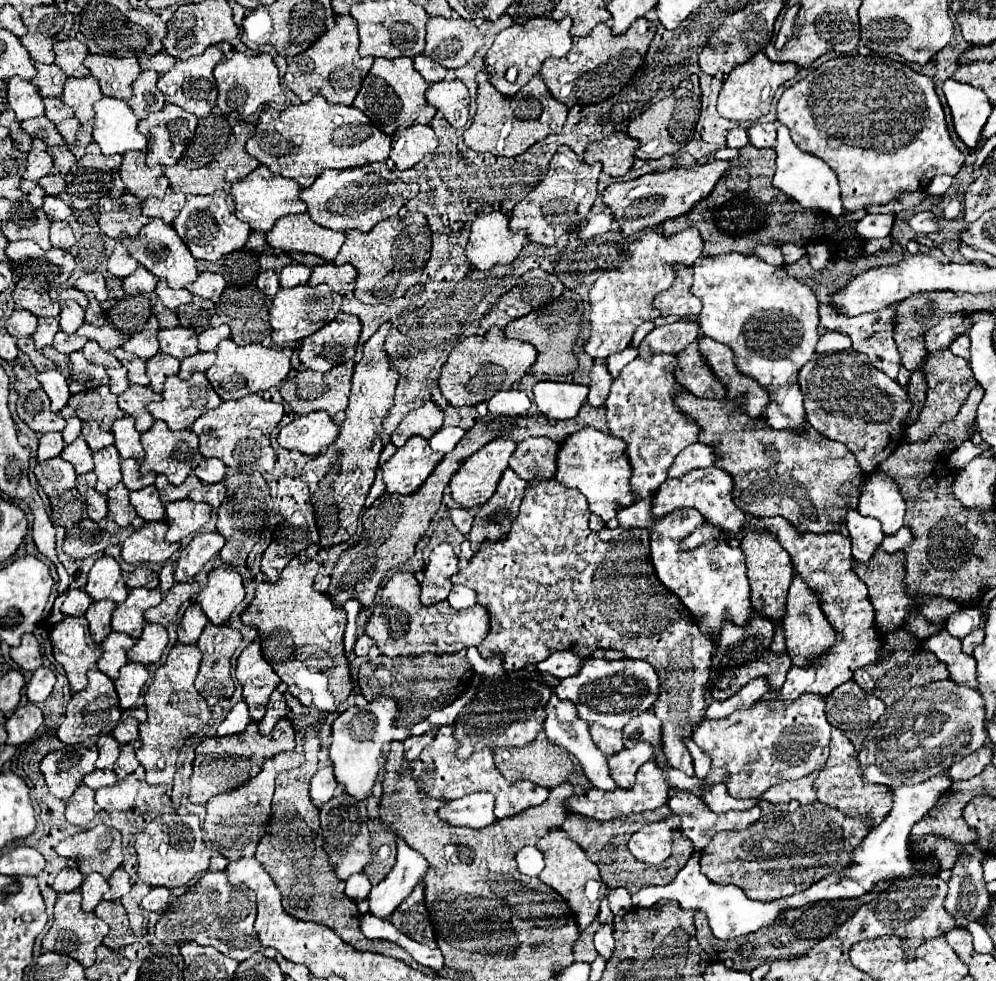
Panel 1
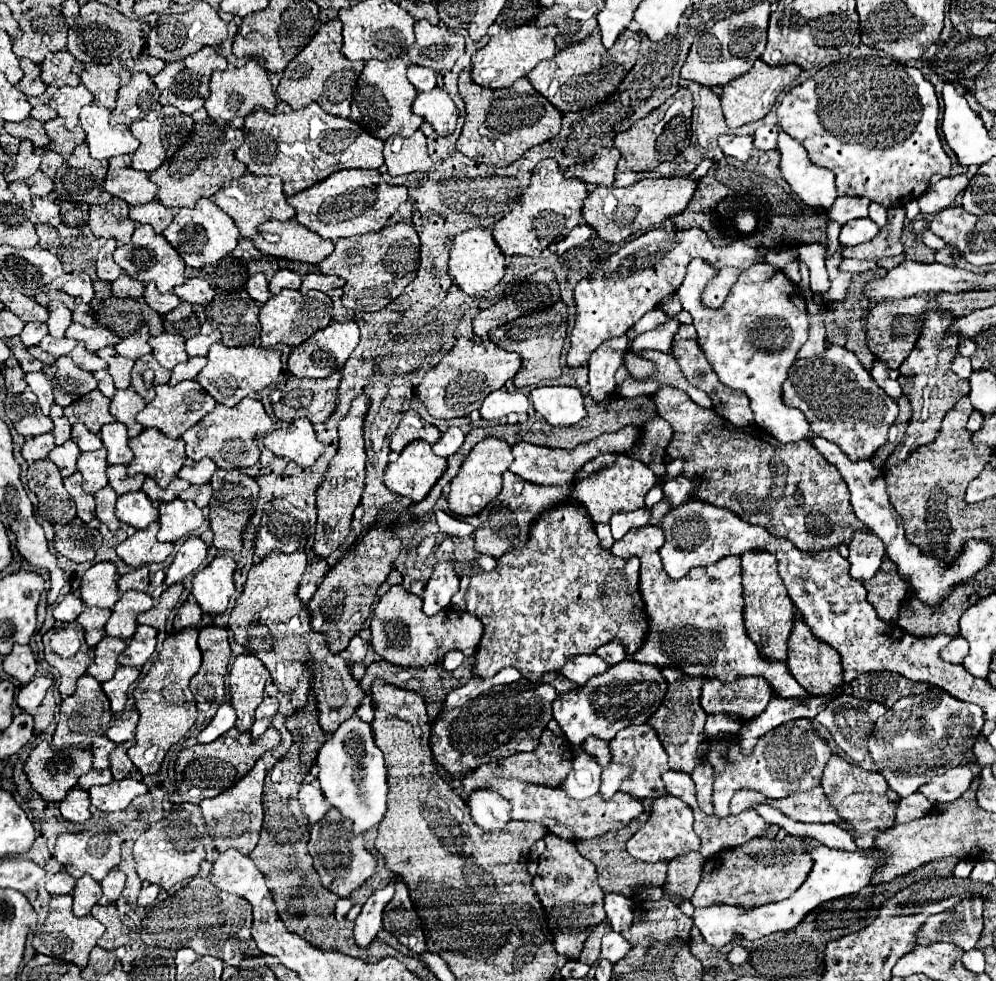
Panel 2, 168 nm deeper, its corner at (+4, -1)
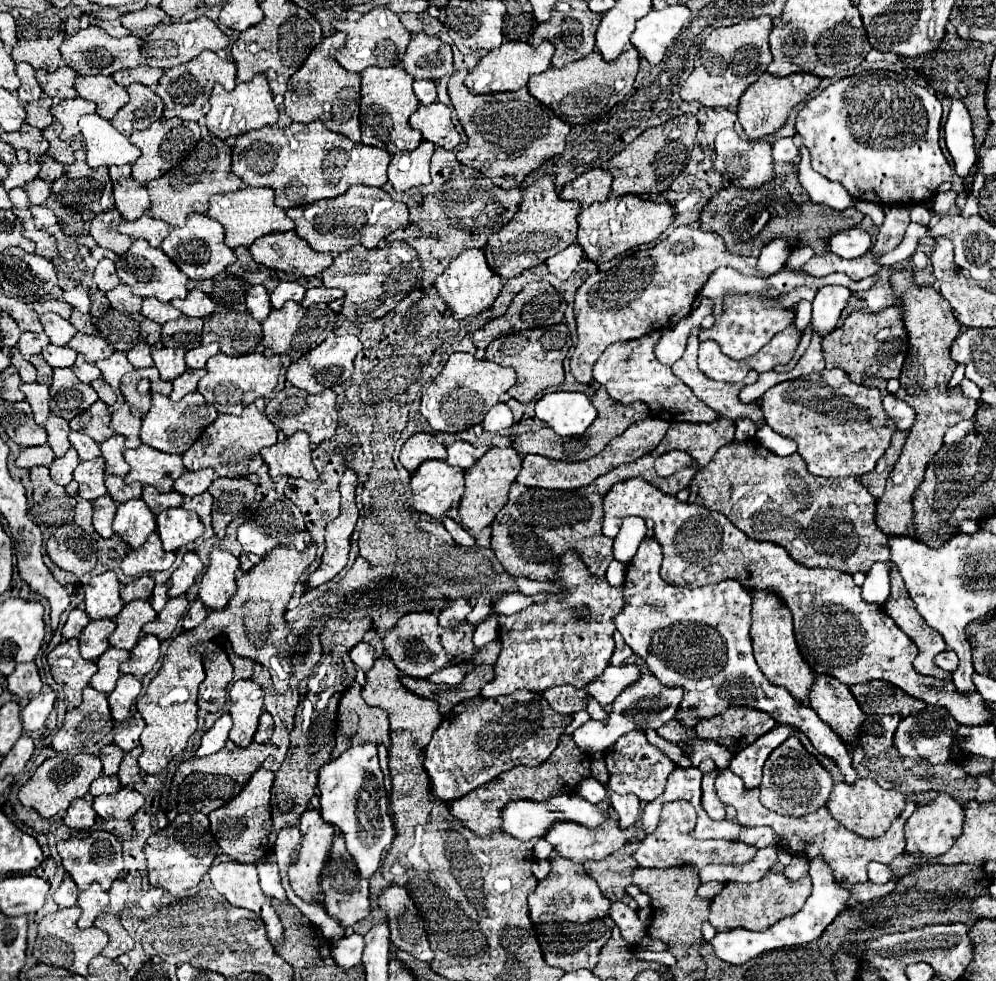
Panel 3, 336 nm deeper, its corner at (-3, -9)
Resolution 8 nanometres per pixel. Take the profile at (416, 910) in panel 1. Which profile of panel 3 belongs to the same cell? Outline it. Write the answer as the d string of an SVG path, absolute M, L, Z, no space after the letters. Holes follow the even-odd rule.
M388 886L378 896L380 908L388 916L390 940L398 950L414 954L414 958L422 962L432 962L434 954L428 944L424 922L402 886Z

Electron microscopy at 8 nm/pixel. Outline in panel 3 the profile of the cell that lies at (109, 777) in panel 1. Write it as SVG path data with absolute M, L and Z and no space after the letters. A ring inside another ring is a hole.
M100 776L98 780L92 782L90 786L90 796L96 798L100 794L114 794L120 790L120 780L118 776Z

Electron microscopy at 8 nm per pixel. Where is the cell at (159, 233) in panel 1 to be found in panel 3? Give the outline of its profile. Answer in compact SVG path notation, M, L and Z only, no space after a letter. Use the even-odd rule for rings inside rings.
M134 240L134 244L122 256L118 256L116 274L126 286L130 286L132 294L140 298L152 296L162 302L170 302L172 298L186 298L188 294L186 290L188 278L178 270L178 266L170 262L170 258L160 248L152 248L146 240Z

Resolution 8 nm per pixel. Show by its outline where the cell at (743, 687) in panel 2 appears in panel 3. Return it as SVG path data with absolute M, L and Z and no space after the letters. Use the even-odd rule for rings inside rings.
M732 706L720 716L698 722L694 730L698 738L714 740L726 746L732 754L738 754L750 742L770 732L774 726L776 726L774 718L770 718L766 712Z

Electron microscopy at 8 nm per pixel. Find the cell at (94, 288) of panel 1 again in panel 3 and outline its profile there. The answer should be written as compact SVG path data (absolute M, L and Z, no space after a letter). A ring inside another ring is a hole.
M74 288L74 290L66 290L62 296L64 302L68 302L72 308L80 310L82 314L86 314L90 310L90 298L88 298L88 288Z

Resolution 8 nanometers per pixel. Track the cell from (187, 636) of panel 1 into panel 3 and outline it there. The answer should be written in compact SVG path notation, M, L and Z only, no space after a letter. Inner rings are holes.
M194 600L194 604L190 606L190 610L186 612L184 620L182 620L182 626L184 630L190 630L190 628L196 628L204 618L208 616L208 610L206 606L200 602L200 600Z

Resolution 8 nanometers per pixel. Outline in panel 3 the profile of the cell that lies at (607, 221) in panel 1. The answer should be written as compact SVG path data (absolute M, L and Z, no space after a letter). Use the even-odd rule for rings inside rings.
M572 244L566 250L558 252L556 256L548 258L546 260L546 266L548 266L548 272L550 274L558 276L560 280L568 280L580 260L582 260L582 248L576 246L576 244Z

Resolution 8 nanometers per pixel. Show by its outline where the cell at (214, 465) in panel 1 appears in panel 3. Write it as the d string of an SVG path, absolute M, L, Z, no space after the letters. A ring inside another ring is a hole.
M206 468L206 470L198 470L198 472L184 472L176 482L174 482L174 490L178 494L184 494L184 496L198 496L202 492L208 490L208 486L212 484L214 480L214 470Z

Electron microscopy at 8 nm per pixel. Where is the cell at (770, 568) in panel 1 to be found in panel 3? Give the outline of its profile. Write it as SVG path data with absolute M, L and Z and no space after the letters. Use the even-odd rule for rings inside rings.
M754 592L752 598L752 646L754 646L754 656L756 662L762 670L762 674L768 678L770 684L786 688L798 702L806 702L810 688L814 684L812 670L808 664L802 660L794 630L792 630L792 614L790 610L782 604L782 600L776 594L770 592Z

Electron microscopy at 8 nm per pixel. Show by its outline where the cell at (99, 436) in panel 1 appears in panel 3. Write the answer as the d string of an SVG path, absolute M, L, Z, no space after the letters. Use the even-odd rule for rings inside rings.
M72 432L68 436L68 440L76 448L80 460L92 460L92 458L98 458L100 456L100 446L90 436L86 436L82 432Z

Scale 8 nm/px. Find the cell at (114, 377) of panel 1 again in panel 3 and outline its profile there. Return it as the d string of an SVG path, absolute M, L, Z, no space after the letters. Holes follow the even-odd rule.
M98 378L98 380L92 382L92 388L98 392L98 398L100 398L106 406L114 406L114 404L116 404L116 394L114 394L114 390L108 386L108 382L104 382L102 378Z

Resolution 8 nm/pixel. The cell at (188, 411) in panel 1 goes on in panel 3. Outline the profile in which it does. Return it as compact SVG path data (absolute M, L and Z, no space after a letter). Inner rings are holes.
M200 392L186 394L180 402L172 402L168 396L162 396L162 394L152 394L152 406L142 420L140 440L142 440L142 444L152 446L154 450L182 456L196 442L196 438L202 434L202 430L208 424L212 424L216 418L218 418L218 412L214 410L214 406L210 406L202 398Z

